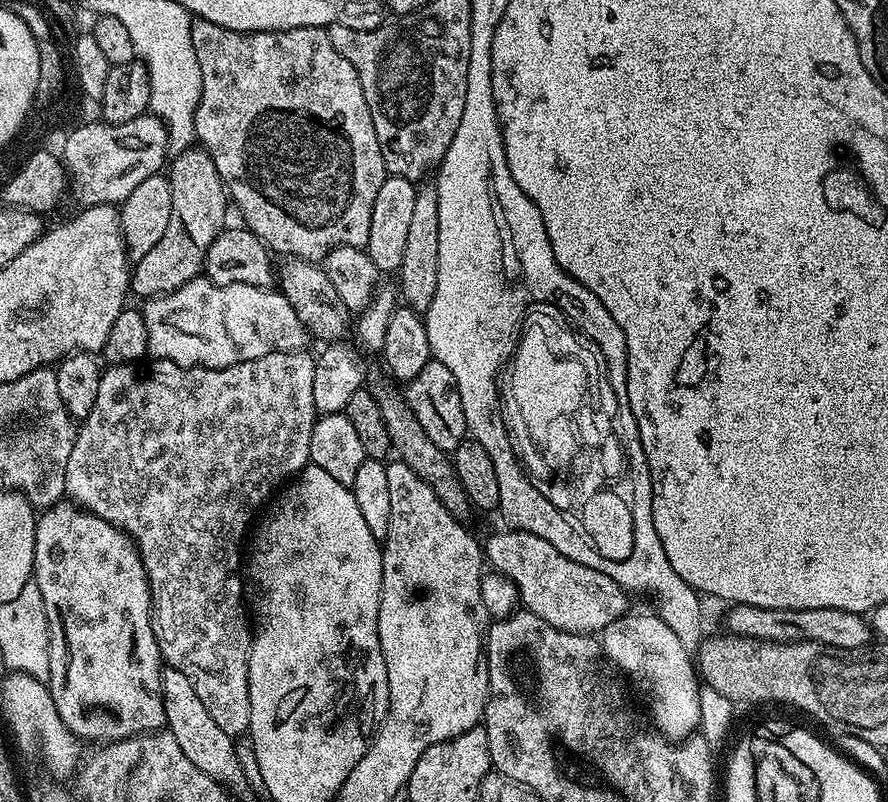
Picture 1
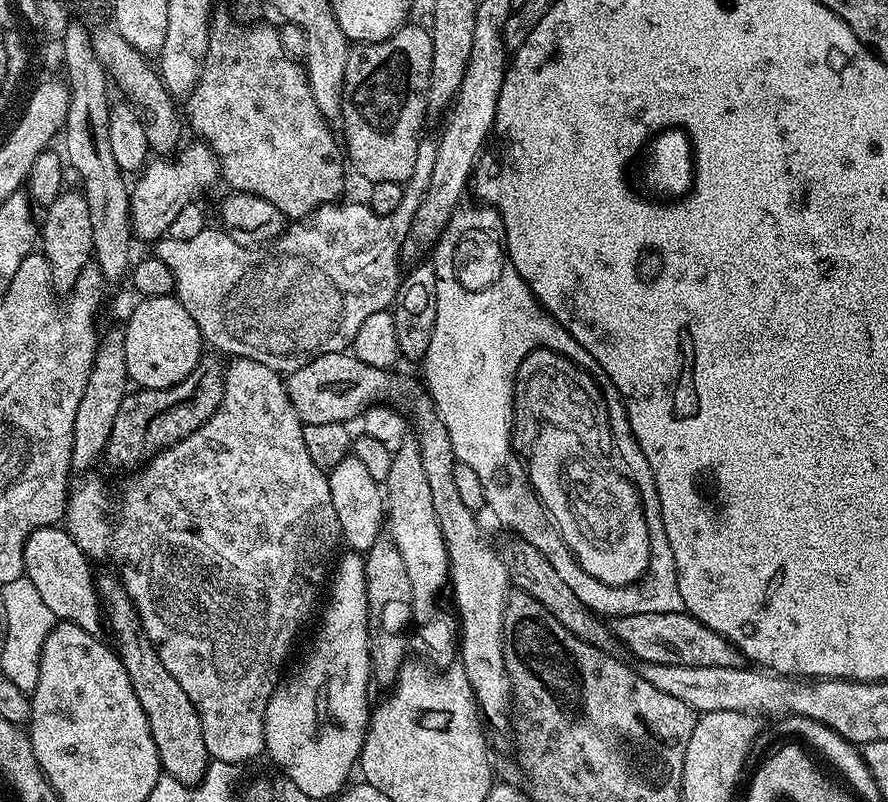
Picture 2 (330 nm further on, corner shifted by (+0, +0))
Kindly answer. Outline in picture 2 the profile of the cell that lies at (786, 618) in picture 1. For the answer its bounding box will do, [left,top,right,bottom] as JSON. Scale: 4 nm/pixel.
[610,612,745,667]

